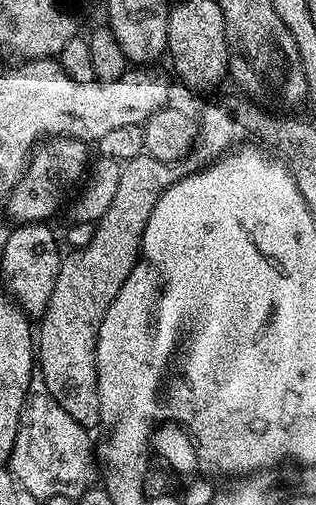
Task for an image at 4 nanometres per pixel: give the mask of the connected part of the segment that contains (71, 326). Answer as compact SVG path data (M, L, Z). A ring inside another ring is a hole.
M148 155L137 156L121 165L119 186L107 212L94 224L92 242L82 248L75 248L63 259L60 270L56 274L56 286L52 286L52 298L48 298L48 306L36 324L36 368L41 372L52 398L72 414L72 418L85 422L90 426L101 425L100 394L98 393L98 367L96 366L96 346L100 322L108 310L108 306L116 298L120 286L128 278L128 274L136 266L138 253L142 247L144 226L152 214L158 199L166 188L171 188L180 179L177 167L167 161L157 160Z

